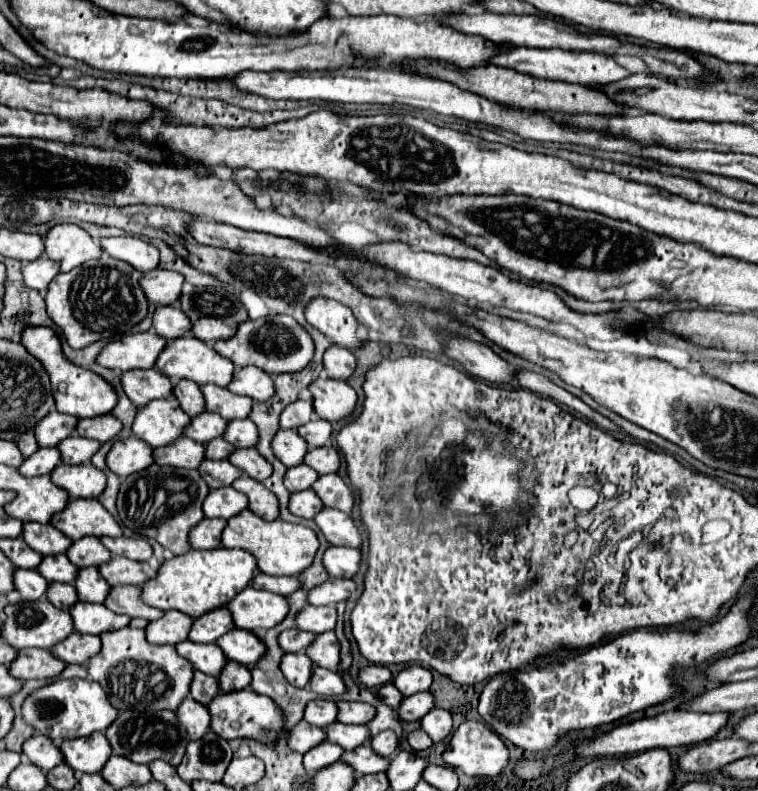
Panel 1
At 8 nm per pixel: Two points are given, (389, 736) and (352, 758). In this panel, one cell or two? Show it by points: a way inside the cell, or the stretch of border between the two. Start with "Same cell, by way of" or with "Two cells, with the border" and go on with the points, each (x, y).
Two cells, with the border (370, 744), (372, 746), (372, 749), (376, 753), (378, 753), (378, 755), (382, 755), (382, 757), (391, 758)

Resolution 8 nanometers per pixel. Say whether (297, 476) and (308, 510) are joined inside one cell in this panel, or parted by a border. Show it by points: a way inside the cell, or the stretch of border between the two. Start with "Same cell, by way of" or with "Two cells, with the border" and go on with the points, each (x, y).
Two cells, with the border (291, 494), (300, 491), (310, 490), (311, 488), (313, 488)

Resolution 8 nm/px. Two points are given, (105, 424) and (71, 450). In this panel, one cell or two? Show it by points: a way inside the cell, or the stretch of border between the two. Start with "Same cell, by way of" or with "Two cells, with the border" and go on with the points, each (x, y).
Two cells, with the border (73, 436), (80, 436), (83, 438), (93, 439), (99, 441), (101, 444)

